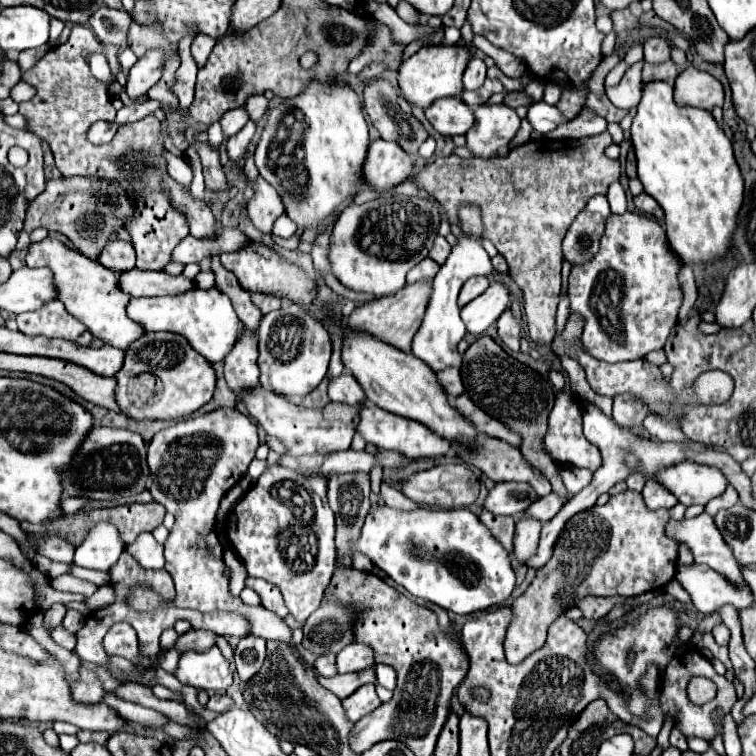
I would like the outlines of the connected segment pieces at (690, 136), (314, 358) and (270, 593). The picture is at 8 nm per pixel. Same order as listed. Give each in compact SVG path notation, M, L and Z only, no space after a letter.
M665 81L643 85L643 97L631 125L631 141L637 155L637 177L647 195L651 195L665 211L665 229L673 251L685 265L707 265L721 259L733 241L737 215L743 203L743 177L733 157L733 147L713 115L697 107L677 107L673 87Z
M287 301L285 305L281 305L281 309L267 313L261 319L261 325L259 325L259 361L257 363L261 369L261 387L263 389L269 389L269 391L279 393L279 395L287 395L287 397L303 397L303 395L311 393L327 375L329 357L331 357L331 339L329 339L325 325L317 317L313 317L313 313L305 311L303 307Z
M247 577L245 585L251 587L251 589L261 597L261 605L263 605L265 609L275 611L279 617L287 617L289 615L285 603L283 603L281 591L279 591L275 585L269 585L265 579L253 579L253 577Z

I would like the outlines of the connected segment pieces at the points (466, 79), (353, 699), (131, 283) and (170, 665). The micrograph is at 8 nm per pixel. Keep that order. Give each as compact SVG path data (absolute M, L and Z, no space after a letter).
M473 57L473 59L469 61L469 65L467 65L467 69L465 69L465 75L463 75L463 87L465 87L467 91L479 89L479 87L483 85L483 81L485 81L485 71L487 71L487 67L485 67L483 59Z
M373 683L363 685L363 687L357 689L353 695L349 695L349 699L343 701L345 713L347 713L347 717L349 717L353 723L359 721L361 717L365 717L367 713L375 711L379 705L381 705L381 699L377 697Z
M131 269L119 275L119 285L125 293L133 297L153 297L153 295L179 295L193 291L197 285L185 275L169 275L165 271L141 271Z
M171 649L169 653L165 653L165 655L163 655L163 661L161 661L161 669L165 669L167 673L171 673L171 675L173 675L173 673L175 673L173 669L177 669L179 655L181 655L181 653L179 653L179 651L175 651L175 649Z

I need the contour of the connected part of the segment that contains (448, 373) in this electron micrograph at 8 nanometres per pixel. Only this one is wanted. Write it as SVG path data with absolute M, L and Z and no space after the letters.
M445 369L445 373L437 373L437 377L439 377L439 383L443 385L443 389L447 391L447 395L459 397L465 393L461 373L457 369Z

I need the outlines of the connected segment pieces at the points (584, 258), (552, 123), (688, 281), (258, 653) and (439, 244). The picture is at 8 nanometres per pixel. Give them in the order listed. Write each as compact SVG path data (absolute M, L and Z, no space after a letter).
M595 195L577 215L577 221L563 239L563 257L571 267L585 265L593 259L593 253L599 251L599 239L609 215L611 209L605 195Z
M543 101L533 103L533 105L529 107L525 119L527 119L527 121L531 123L531 127L533 127L537 133L541 133L541 135L553 131L557 125L561 125L561 123L565 121L565 117L561 117L561 113L557 113L557 107L547 105L547 103L543 103Z
M683 267L679 271L679 281L681 281L681 287L683 287L683 305L679 309L678 322L686 323L689 319L687 315L691 313L691 307L695 305L695 299L697 299L697 285L695 285L695 279L693 279L693 271L689 267Z
M247 635L235 647L233 663L241 681L251 681L261 671L263 661L265 661L265 639Z
M437 237L437 241L435 241L433 249L429 251L429 257L431 257L435 263L443 265L443 263L447 261L449 253L451 253L451 245L445 241L445 237Z

